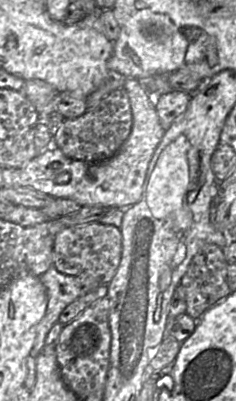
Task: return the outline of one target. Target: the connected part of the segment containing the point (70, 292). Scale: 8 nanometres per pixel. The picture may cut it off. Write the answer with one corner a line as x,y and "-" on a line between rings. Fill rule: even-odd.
51,266
40,276
46,288
48,303
46,313
38,325
38,333
30,356
37,357
44,347
50,329
59,321
62,311
82,294
76,285
75,276
59,272

